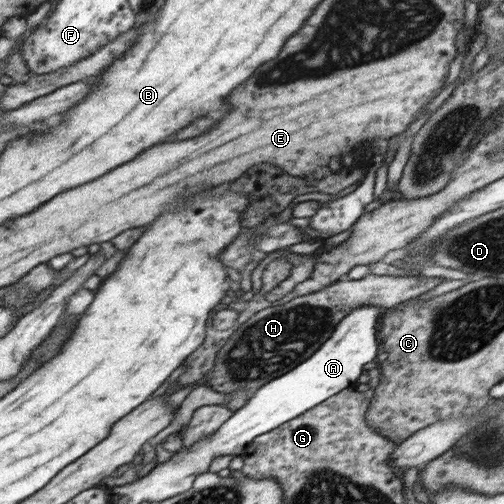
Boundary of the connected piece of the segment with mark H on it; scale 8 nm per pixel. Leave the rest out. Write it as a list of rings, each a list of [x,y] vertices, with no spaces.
[[[365,275],[363,278],[359,280],[349,280],[348,278],[345,280],[343,278],[337,280],[335,283],[328,284],[327,287],[320,288],[319,291],[315,291],[309,293],[308,295],[296,296],[291,300],[288,300],[284,304],[273,303],[270,307],[263,308],[262,310],[252,314],[245,322],[242,322],[240,325],[237,325],[237,328],[231,333],[231,336],[223,343],[223,346],[217,351],[216,363],[213,365],[213,370],[211,371],[211,376],[208,377],[206,381],[208,387],[211,390],[214,390],[218,393],[233,393],[237,390],[247,390],[248,392],[256,391],[260,386],[267,384],[270,380],[276,379],[277,377],[283,375],[295,368],[298,364],[303,363],[303,360],[307,360],[308,356],[311,356],[315,351],[319,350],[320,346],[325,342],[325,339],[329,338],[329,335],[336,328],[336,324],[340,322],[341,319],[344,318],[345,315],[348,314],[352,308],[361,306],[361,305],[377,305],[378,307],[383,307],[389,309],[394,305],[399,305],[403,301],[407,301],[409,299],[414,299],[415,296],[419,296],[419,294],[423,294],[427,292],[427,290],[437,286],[441,281],[445,280],[441,277],[424,277],[422,275],[418,276],[388,276],[388,275]]]

